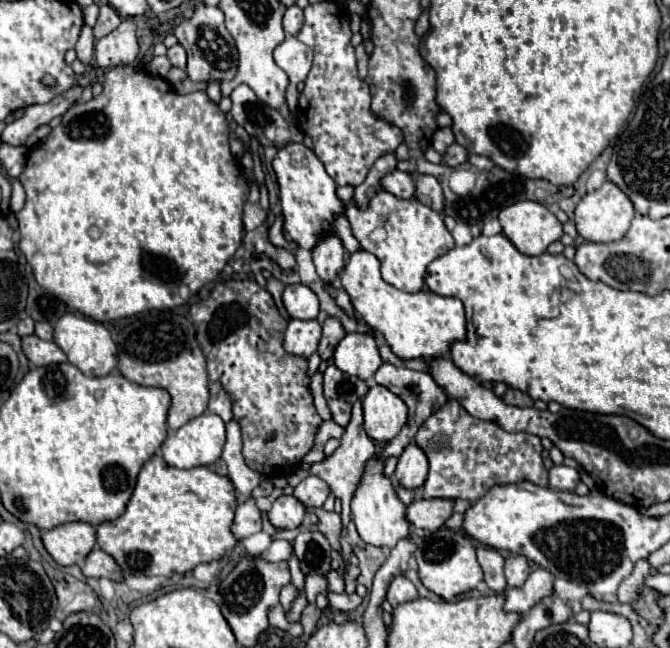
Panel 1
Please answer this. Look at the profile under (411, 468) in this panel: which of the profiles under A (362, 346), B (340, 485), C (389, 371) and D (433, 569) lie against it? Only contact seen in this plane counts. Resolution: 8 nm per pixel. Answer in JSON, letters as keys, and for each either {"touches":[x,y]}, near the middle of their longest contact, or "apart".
{"A":"apart","B":"apart","C":{"touches":[405,448]},"D":"apart"}

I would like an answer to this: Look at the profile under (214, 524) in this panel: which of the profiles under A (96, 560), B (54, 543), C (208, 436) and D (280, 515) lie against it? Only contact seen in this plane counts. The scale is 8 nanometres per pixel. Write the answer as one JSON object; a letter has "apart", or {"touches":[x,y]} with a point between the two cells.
{"A":{"touches":[111,557]},"B":{"touches":[95,536]},"C":{"touches":[181,468]},"D":"apart"}

